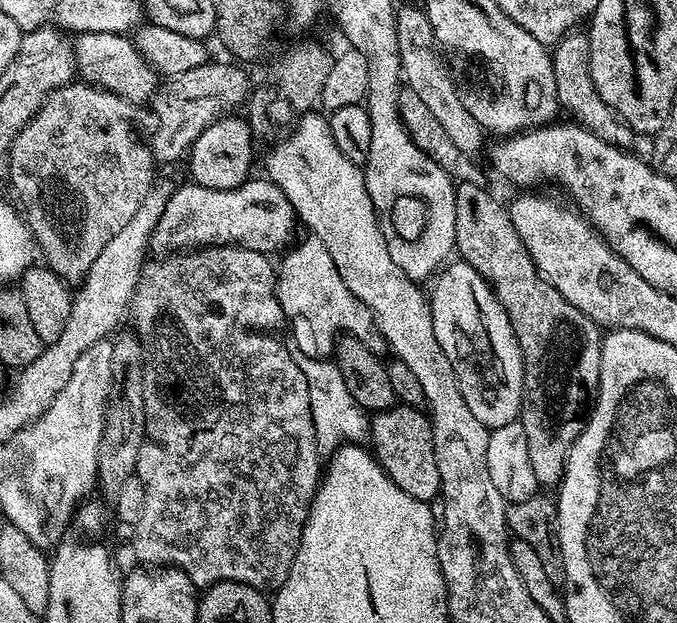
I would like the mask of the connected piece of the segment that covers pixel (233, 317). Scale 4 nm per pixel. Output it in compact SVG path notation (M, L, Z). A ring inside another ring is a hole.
M204 246L199 250L188 250L183 254L164 254L159 257L160 264L152 265L152 262L145 263L141 274L140 281L136 284L136 288L132 291L132 302L130 305L130 317L132 316L131 327L138 330L142 337L143 351L146 355L143 357L143 410L144 410L144 431L145 437L142 449L139 451L138 462L136 463L136 475L145 487L145 505L142 506L136 523L132 526L134 534L132 536L132 548L135 556L146 566L171 566L178 567L191 578L192 583L198 588L205 588L218 581L238 581L243 584L250 585L263 592L270 592L284 584L289 576L290 566L293 565L294 558L297 556L298 546L301 542L301 534L304 532L304 523L308 518L309 505L316 494L319 482L322 478L322 460L318 458L320 447L316 438L316 427L313 422L312 407L310 406L310 394L308 393L308 383L304 377L305 369L299 368L292 361L292 356L288 353L288 348L282 341L276 337L276 328L285 327L286 317L282 306L276 297L276 277L274 268L268 265L269 257L263 252L255 252L249 248L238 248L235 246Z

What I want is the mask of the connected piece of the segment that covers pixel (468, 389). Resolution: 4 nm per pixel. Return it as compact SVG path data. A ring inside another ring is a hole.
M463 262L455 263L449 263L435 277L437 280L432 292L430 288L434 338L438 338L438 346L446 350L446 358L450 358L450 366L456 375L462 398L466 398L466 406L470 406L474 418L478 418L478 422L482 422L490 430L517 423L520 401L524 398L524 359L510 326L510 318L493 294L491 284L480 277L478 270Z

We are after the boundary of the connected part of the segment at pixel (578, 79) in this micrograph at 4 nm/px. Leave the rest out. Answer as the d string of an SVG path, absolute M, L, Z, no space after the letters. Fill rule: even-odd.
M578 31L568 32L551 49L560 107L565 113L568 111L572 115L569 117L581 128L590 130L598 138L625 150L635 149L638 133L614 109L606 106L606 102L602 102L602 94L598 94L598 90L594 86L594 78L590 78L590 54L588 53L587 35L583 31Z

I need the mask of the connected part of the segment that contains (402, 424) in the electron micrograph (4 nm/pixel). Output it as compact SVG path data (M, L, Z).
M397 403L384 412L377 412L370 420L370 440L374 455L384 467L384 473L410 498L429 502L441 495L438 462L434 458L432 421L419 407Z

